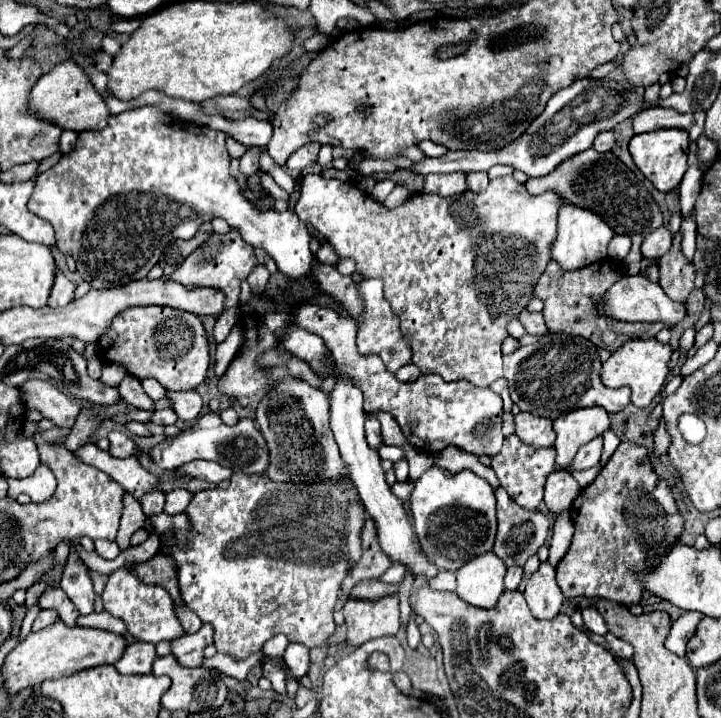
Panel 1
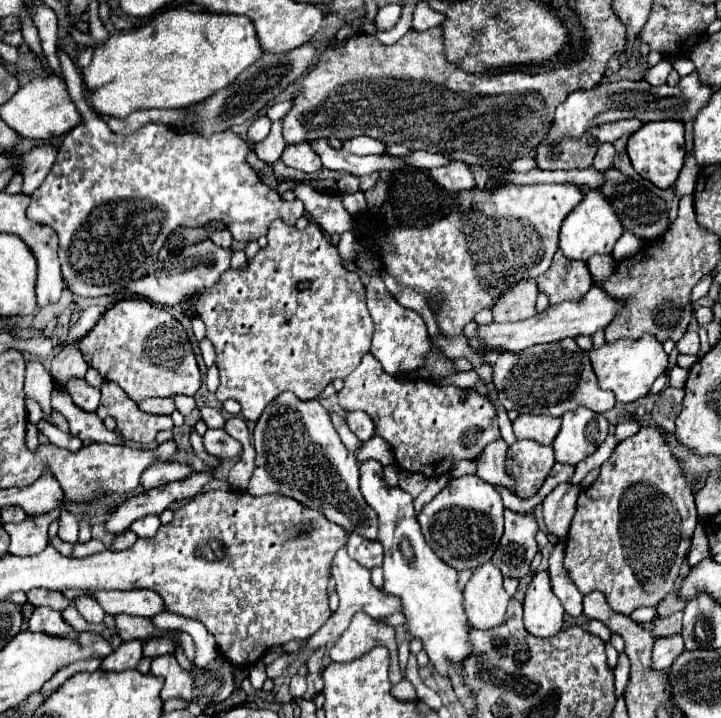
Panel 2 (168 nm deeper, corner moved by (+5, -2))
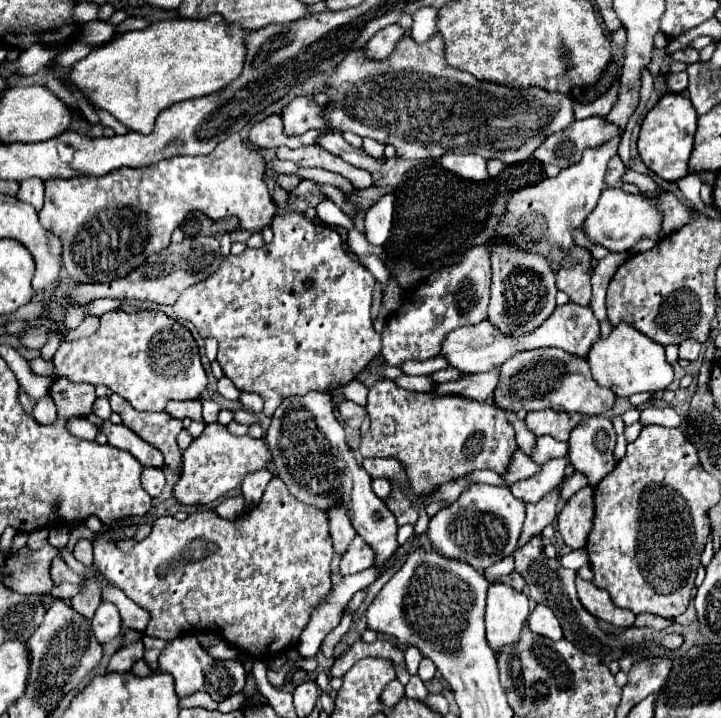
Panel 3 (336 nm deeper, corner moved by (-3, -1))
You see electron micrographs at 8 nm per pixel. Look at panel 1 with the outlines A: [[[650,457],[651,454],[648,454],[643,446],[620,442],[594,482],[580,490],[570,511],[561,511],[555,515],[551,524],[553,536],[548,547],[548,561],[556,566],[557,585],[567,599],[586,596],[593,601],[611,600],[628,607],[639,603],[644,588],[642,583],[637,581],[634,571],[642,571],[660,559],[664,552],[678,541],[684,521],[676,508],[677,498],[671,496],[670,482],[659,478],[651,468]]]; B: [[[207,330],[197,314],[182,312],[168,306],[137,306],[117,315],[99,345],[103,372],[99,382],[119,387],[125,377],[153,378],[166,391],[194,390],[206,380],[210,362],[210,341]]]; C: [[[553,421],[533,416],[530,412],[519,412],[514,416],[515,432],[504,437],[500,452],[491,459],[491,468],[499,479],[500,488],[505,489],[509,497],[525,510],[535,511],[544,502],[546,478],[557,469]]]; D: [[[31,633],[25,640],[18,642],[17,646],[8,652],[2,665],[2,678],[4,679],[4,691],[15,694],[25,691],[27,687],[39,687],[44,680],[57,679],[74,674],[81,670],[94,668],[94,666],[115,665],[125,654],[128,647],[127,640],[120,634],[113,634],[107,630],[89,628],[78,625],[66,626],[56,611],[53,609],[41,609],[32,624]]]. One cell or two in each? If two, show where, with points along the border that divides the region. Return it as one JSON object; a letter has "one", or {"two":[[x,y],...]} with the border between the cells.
{"A":{"two":[[570,511],[569,514],[574,527],[573,535],[567,550],[556,565]]},"B":{"two":[[103,361],[114,360],[132,374]]},"C":{"two":[[513,433],[529,446],[536,448],[553,447]]},"D":{"two":[[60,619],[40,629],[31,631]]}}

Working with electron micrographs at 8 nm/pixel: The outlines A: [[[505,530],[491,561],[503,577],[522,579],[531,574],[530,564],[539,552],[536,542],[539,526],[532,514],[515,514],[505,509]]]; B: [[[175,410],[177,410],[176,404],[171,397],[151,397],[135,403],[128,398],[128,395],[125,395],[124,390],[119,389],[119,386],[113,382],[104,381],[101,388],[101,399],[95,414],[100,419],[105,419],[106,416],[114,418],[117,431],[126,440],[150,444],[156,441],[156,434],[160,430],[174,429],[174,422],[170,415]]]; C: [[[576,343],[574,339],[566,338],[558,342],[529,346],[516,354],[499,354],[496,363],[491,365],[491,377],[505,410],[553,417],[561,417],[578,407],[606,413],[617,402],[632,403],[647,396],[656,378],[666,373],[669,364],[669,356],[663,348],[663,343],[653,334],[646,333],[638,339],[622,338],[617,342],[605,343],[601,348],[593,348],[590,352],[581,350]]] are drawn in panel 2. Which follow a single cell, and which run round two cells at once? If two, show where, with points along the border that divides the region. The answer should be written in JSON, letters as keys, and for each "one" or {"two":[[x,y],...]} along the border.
{"A":"one","B":{"two":[[137,403],[136,405],[141,410],[148,413],[169,415]]},"C":{"two":[[588,352],[587,356],[597,383],[603,389],[609,390],[617,401]]}}

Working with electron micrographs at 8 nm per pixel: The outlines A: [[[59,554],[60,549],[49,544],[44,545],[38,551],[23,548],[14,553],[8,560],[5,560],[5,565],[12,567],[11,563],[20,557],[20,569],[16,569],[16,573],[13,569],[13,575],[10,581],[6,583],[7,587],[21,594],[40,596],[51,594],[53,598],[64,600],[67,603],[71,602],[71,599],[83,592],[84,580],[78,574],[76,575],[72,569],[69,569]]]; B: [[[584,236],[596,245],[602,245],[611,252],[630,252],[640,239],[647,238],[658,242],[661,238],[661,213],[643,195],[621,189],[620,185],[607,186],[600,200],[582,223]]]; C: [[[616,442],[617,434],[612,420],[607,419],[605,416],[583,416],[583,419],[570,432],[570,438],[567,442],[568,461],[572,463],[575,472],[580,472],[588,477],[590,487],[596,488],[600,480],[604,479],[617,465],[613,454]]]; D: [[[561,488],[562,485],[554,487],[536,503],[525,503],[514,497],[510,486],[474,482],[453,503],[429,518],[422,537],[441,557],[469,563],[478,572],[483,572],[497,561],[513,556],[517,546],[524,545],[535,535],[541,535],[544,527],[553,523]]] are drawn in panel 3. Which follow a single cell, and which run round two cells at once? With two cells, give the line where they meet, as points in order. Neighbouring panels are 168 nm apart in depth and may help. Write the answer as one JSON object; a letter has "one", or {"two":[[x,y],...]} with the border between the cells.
{"A":{"two":[[59,556],[49,564],[48,571],[53,582],[51,593]]},"B":"one","C":"one","D":{"two":[[525,503],[524,518],[517,545]]}}

